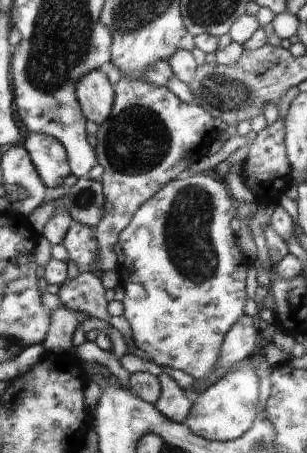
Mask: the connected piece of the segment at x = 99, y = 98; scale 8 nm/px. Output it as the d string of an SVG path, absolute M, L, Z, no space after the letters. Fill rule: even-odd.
M100 69L94 70L92 73L85 75L76 86L76 97L86 121L92 121L99 127L108 125L108 118L114 105L115 95L114 86L111 85L103 71Z

